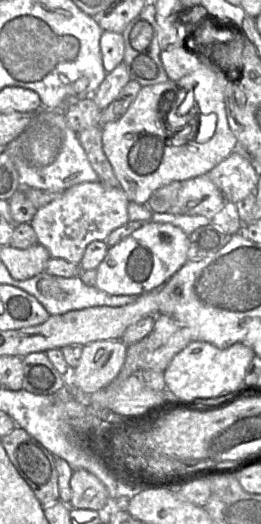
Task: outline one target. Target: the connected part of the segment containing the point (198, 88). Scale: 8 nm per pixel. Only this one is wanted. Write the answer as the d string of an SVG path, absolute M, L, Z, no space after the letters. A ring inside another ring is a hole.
M200 31L200 35L196 35L196 44L190 53L196 54L197 59L205 64L202 64L194 72L187 74L180 80L167 80L162 83L142 86L136 98L129 106L128 110L118 120L102 124L102 144L103 150L110 161L114 173L119 180L120 188L125 192L126 196L131 202L147 205L148 199L152 193L158 188L172 182L172 181L186 181L188 179L196 178L198 176L206 176L215 166L228 158L233 152L239 149L239 143L230 129L226 107L225 107L225 86L227 75L223 69L223 56L226 53L226 41L211 42L212 49L210 55L194 52L194 49L205 49L207 46L208 37L204 37L205 32ZM167 90L173 90L172 104L178 95L192 93L196 103L200 106L202 111L202 120L199 124L198 133L194 139L182 143L183 137L180 137L176 131L167 127L167 114L159 111L158 100L162 93Z

